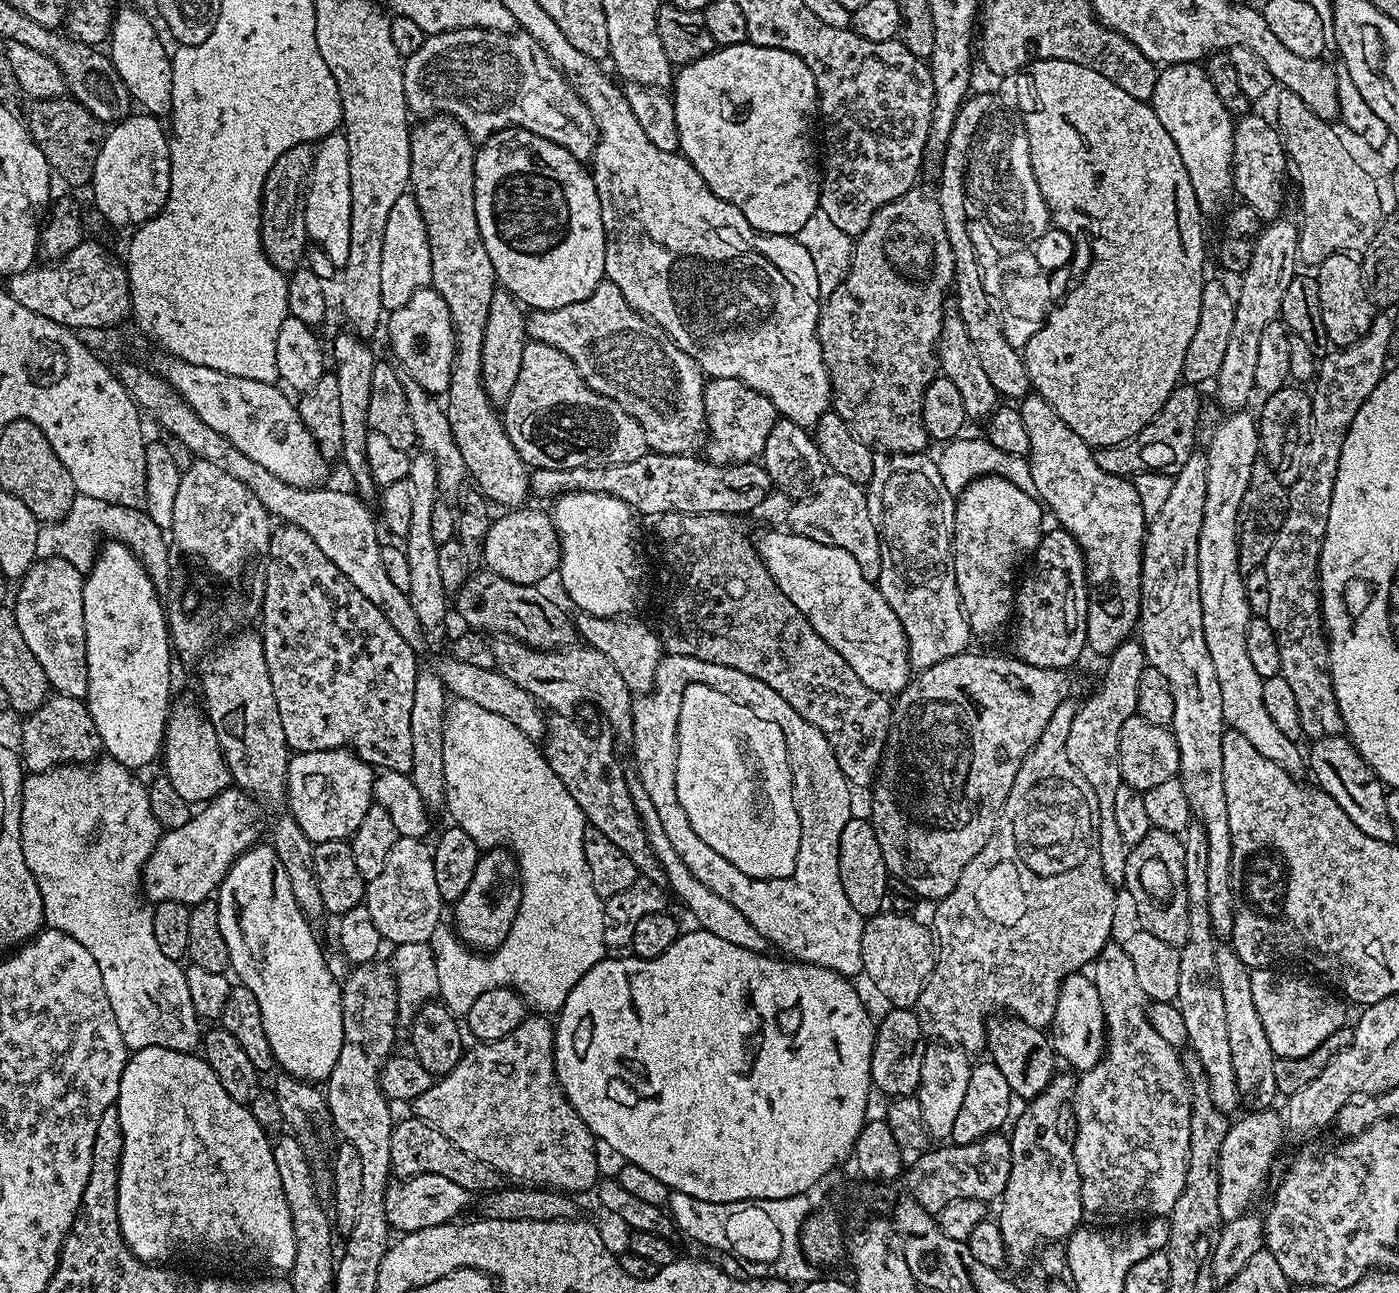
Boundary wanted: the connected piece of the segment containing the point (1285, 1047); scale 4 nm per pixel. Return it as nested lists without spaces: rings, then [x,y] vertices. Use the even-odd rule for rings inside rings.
[[[1269,966],[1252,972],[1250,991],[1254,993],[1254,1007],[1258,1010],[1258,1018],[1262,1018],[1262,1026],[1266,1029],[1266,1038],[1270,1038],[1273,1054],[1302,1058],[1310,1054],[1314,1046],[1322,1046],[1322,1042],[1326,1042],[1334,1030],[1345,1027],[1345,1001],[1335,991],[1327,992],[1300,976],[1287,976],[1276,970]]]

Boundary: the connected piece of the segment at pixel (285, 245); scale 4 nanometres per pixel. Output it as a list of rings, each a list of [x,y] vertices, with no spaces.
[[[311,143],[290,146],[266,174],[266,182],[260,195],[260,237],[266,258],[280,272],[291,274],[301,267],[309,245],[308,231],[304,221],[304,200],[308,197],[310,165],[314,155]]]

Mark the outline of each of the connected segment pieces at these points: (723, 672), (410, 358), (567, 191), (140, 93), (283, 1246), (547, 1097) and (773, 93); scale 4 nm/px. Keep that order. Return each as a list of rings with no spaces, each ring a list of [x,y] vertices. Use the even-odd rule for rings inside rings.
[[[664,654],[658,662],[652,690],[644,696],[636,696],[632,701],[630,747],[632,756],[636,759],[634,771],[642,778],[642,786],[646,786],[646,794],[650,794],[651,803],[666,836],[670,838],[674,849],[678,850],[678,855],[690,874],[694,874],[703,886],[709,887],[719,897],[736,906],[750,925],[768,940],[769,945],[781,948],[778,950],[791,959],[805,964],[817,964],[849,978],[856,978],[856,975],[859,977],[863,973],[862,946],[858,942],[854,943],[854,928],[852,932],[852,920],[856,922],[861,917],[846,899],[838,866],[838,846],[842,842],[842,830],[854,816],[854,788],[848,783],[842,770],[838,770],[838,758],[834,758],[834,750],[830,742],[826,742],[818,726],[806,722],[806,718],[802,718],[802,714],[798,714],[798,710],[794,710],[794,706],[790,706],[790,702],[786,702],[786,698],[782,698],[778,690],[770,690],[766,682],[758,682],[758,678],[742,674],[742,670],[718,666],[714,662],[702,662],[689,656]],[[701,677],[706,686],[727,696],[739,698],[749,708],[763,710],[768,719],[780,725],[786,738],[788,765],[792,771],[792,797],[800,819],[800,849],[792,876],[781,880],[759,880],[742,874],[738,866],[734,866],[734,862],[726,862],[722,854],[717,854],[711,846],[702,842],[702,838],[698,838],[698,834],[694,834],[694,826],[690,826],[690,818],[686,818],[686,810],[682,810],[682,802],[678,802],[678,738],[675,734],[670,734],[668,704],[679,706],[686,686],[697,683]],[[834,894],[838,894],[838,898],[826,898],[826,908],[814,902],[814,896]]]
[[[431,286],[418,290],[406,306],[398,306],[398,310],[387,313],[386,328],[387,324],[388,344],[396,355],[395,363],[402,369],[403,375],[418,382],[418,386],[430,394],[447,393],[452,363],[456,357],[456,328],[440,293]]]
[[[515,126],[495,132],[479,145],[474,166],[474,210],[478,214],[478,230],[482,234],[482,242],[486,246],[486,254],[490,254],[490,262],[496,271],[499,287],[515,296],[521,305],[529,309],[545,312],[558,310],[562,306],[570,306],[574,302],[582,302],[594,294],[594,290],[605,279],[606,242],[604,241],[604,227],[602,226],[602,210],[598,202],[596,187],[592,181],[591,171],[570,150],[542,138],[525,128]]]
[[[140,12],[115,13],[110,33],[110,59],[122,78],[128,95],[137,105],[141,104],[147,115],[164,118],[172,110],[172,57],[164,49],[156,28]]]
[[[162,1046],[135,1049],[122,1070],[114,1107],[118,1110],[118,1122],[122,1126],[122,1158],[116,1191],[118,1226],[126,1246],[139,1260],[159,1265],[168,1262],[175,1252],[183,1248],[209,1248],[212,1252],[237,1252],[240,1256],[253,1256],[258,1263],[273,1268],[276,1274],[291,1273],[294,1266],[294,1222],[290,1222],[290,1206],[286,1206],[278,1166],[274,1166],[272,1140],[252,1117],[250,1108],[226,1094],[226,1086],[218,1082],[218,1074],[204,1059],[192,1052],[179,1052]]]
[[[544,1014],[529,1015],[518,1027],[510,1030],[510,1034],[506,1034],[506,1038],[473,1043],[465,1051],[464,1057],[458,1062],[458,1066],[454,1066],[451,1074],[439,1077],[430,1086],[430,1090],[426,1090],[426,1094],[422,1094],[414,1101],[414,1108],[416,1108],[416,1112],[414,1112],[415,1119],[425,1120],[433,1128],[437,1128],[442,1134],[446,1134],[446,1138],[450,1138],[450,1142],[454,1142],[454,1146],[458,1146],[458,1150],[462,1150],[466,1154],[478,1158],[478,1162],[486,1162],[486,1166],[490,1166],[494,1171],[499,1172],[501,1177],[508,1179],[509,1176],[512,1179],[509,1181],[515,1182],[517,1185],[539,1186],[569,1194],[584,1192],[587,1188],[588,1191],[595,1189],[598,1183],[598,1177],[601,1175],[601,1173],[599,1174],[600,1164],[596,1161],[598,1141],[586,1126],[586,1122],[582,1122],[582,1118],[576,1113],[574,1106],[570,1106],[570,1102],[566,1098],[564,1091],[560,1089],[560,1083],[556,1077],[556,1063],[552,1057],[555,1049],[556,1038],[554,1035],[553,1021]]]
[[[745,42],[745,43],[743,43],[743,44],[735,44],[735,45],[734,45],[734,46],[720,46],[720,47],[717,47],[717,48],[716,48],[716,49],[715,49],[715,50],[713,50],[713,51],[712,51],[712,52],[711,52],[711,53],[710,53],[710,54],[706,54],[706,55],[705,55],[705,56],[703,56],[703,57],[702,57],[702,58],[698,58],[698,59],[697,59],[697,60],[696,60],[696,61],[694,61],[694,63],[693,63],[693,64],[685,64],[685,65],[683,65],[683,67],[681,67],[681,68],[680,68],[680,69],[679,69],[679,71],[677,71],[677,72],[676,72],[676,73],[675,73],[675,76],[674,76],[674,83],[673,83],[673,84],[672,84],[672,85],[671,85],[671,88],[670,88],[670,97],[671,97],[671,102],[672,102],[672,104],[673,104],[673,112],[674,112],[674,114],[675,114],[675,115],[676,115],[676,122],[677,122],[677,136],[678,136],[678,138],[679,138],[679,139],[680,139],[680,146],[679,146],[679,151],[680,151],[680,152],[681,152],[681,153],[682,153],[682,155],[684,155],[684,157],[685,157],[685,158],[686,158],[686,159],[687,159],[687,160],[688,160],[688,161],[690,161],[690,163],[691,163],[691,164],[692,164],[692,165],[693,165],[693,166],[694,166],[694,170],[698,170],[698,174],[702,174],[702,178],[703,178],[703,179],[704,179],[704,181],[705,181],[705,182],[706,182],[706,186],[707,186],[707,187],[708,187],[708,189],[710,189],[710,190],[711,190],[711,191],[712,191],[712,192],[713,192],[713,193],[714,193],[714,194],[718,194],[718,198],[722,198],[722,199],[723,199],[723,200],[725,200],[725,201],[726,201],[726,202],[730,202],[730,203],[731,203],[731,204],[733,204],[733,205],[734,205],[734,206],[738,206],[738,207],[739,207],[739,208],[740,208],[740,209],[741,209],[741,210],[742,210],[742,214],[743,214],[743,215],[744,215],[744,217],[745,217],[745,218],[746,218],[746,222],[750,222],[750,226],[751,226],[751,227],[752,227],[752,228],[753,228],[753,229],[754,229],[754,230],[755,230],[755,231],[756,231],[756,232],[758,232],[758,233],[761,233],[761,234],[763,234],[763,235],[765,235],[765,236],[790,236],[790,237],[795,237],[795,236],[796,236],[796,235],[797,235],[797,234],[799,234],[799,233],[800,233],[800,231],[801,231],[801,230],[802,230],[802,226],[806,226],[806,222],[807,222],[807,221],[808,221],[808,220],[809,220],[809,218],[810,218],[810,214],[814,214],[814,213],[815,213],[815,212],[816,212],[816,211],[818,211],[818,209],[819,209],[819,207],[820,207],[820,177],[821,177],[821,175],[822,175],[822,168],[821,168],[821,165],[820,165],[820,164],[819,164],[819,163],[818,163],[818,148],[817,148],[817,145],[816,145],[816,148],[815,148],[815,146],[814,146],[814,145],[812,145],[812,120],[813,120],[813,124],[814,124],[814,117],[815,117],[815,116],[816,116],[816,115],[817,115],[817,112],[818,112],[818,97],[817,97],[817,94],[816,94],[816,83],[815,83],[815,82],[814,82],[814,74],[810,74],[810,66],[806,66],[806,62],[802,62],[802,58],[798,58],[798,57],[797,57],[797,56],[795,56],[795,55],[794,55],[794,54],[790,54],[790,53],[789,53],[789,52],[787,52],[787,51],[786,51],[786,50],[778,50],[778,49],[777,49],[777,48],[760,48],[760,47],[758,47],[758,46],[757,46],[757,44],[749,44],[749,43],[747,43],[747,42]]]

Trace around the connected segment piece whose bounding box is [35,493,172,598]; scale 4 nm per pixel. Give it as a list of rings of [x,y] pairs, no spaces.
[[[77,493],[63,519],[41,525],[35,550],[37,559],[68,561],[81,574],[87,574],[92,569],[100,548],[98,540],[104,532],[111,541],[127,545],[143,561],[156,592],[162,598],[167,597],[171,593],[172,552],[165,533],[163,536],[161,528],[147,512],[145,509],[118,506],[116,503]]]

